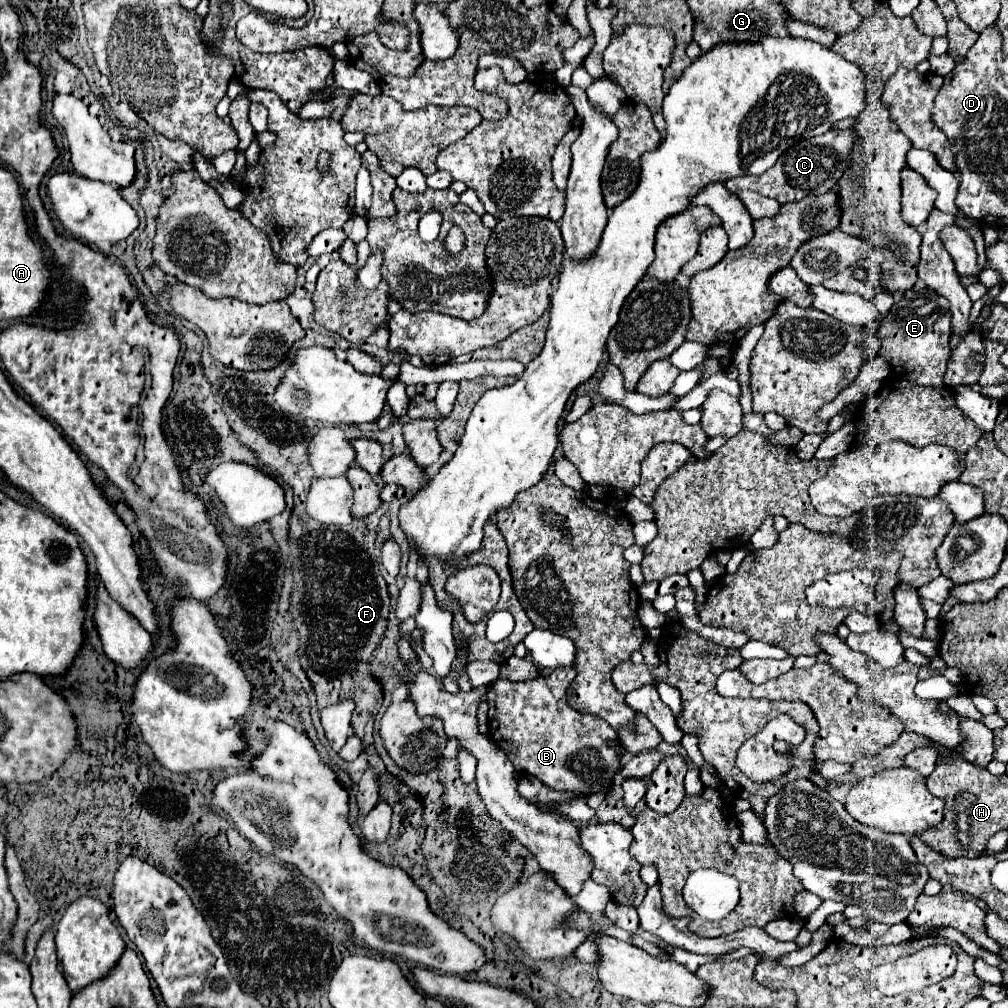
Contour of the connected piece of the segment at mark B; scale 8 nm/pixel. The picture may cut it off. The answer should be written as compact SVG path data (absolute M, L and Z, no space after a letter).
M557 668L549 676L539 676L529 682L511 682L511 680L495 680L487 692L489 702L489 736L503 746L509 742L507 756L513 762L515 770L541 780L547 788L559 792L577 792L583 798L593 794L609 794L613 788L613 780L621 770L621 756L611 748L617 742L617 732L609 728L605 720L593 714L583 714L573 710L567 704L567 688L575 680L575 668Z

